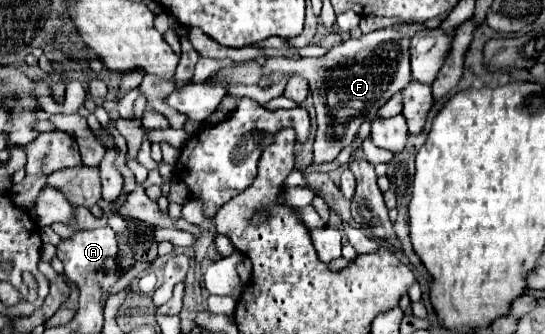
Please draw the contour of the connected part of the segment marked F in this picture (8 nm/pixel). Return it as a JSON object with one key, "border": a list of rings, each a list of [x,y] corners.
{"border":[[[398,26],[380,28],[370,34],[362,34],[358,40],[350,38],[320,58],[268,58],[264,68],[252,60],[238,64],[232,70],[220,70],[214,82],[258,84],[262,76],[278,82],[282,76],[290,78],[292,74],[308,80],[314,98],[318,130],[312,144],[313,164],[331,162],[342,148],[352,144],[364,120],[374,118],[382,104],[412,82],[410,38],[400,34]]]}

